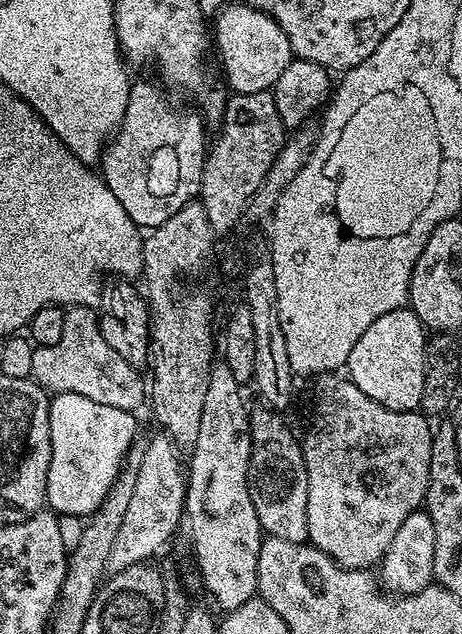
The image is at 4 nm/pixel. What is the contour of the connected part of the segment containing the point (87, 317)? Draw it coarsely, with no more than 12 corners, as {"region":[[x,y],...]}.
{"region":[[91,306],[65,311],[63,337],[38,346],[31,377],[140,411],[147,382],[107,340]]}

